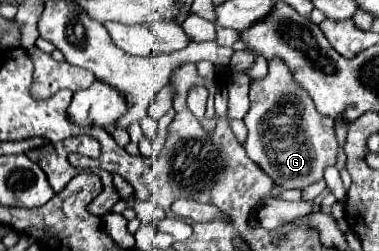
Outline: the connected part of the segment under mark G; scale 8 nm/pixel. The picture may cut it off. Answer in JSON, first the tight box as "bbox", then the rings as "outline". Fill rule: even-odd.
{"bbox":[245,58,337,188],"outline":[[[267,58],[269,72],[263,80],[253,80],[251,90],[249,90],[249,100],[251,108],[245,116],[245,126],[249,130],[245,150],[247,156],[277,184],[283,188],[305,188],[309,184],[315,184],[323,178],[323,170],[327,166],[335,164],[337,158],[337,136],[335,136],[335,122],[331,118],[323,118],[317,110],[315,104],[311,102],[311,96],[307,90],[303,90],[287,64],[281,58]]]}

